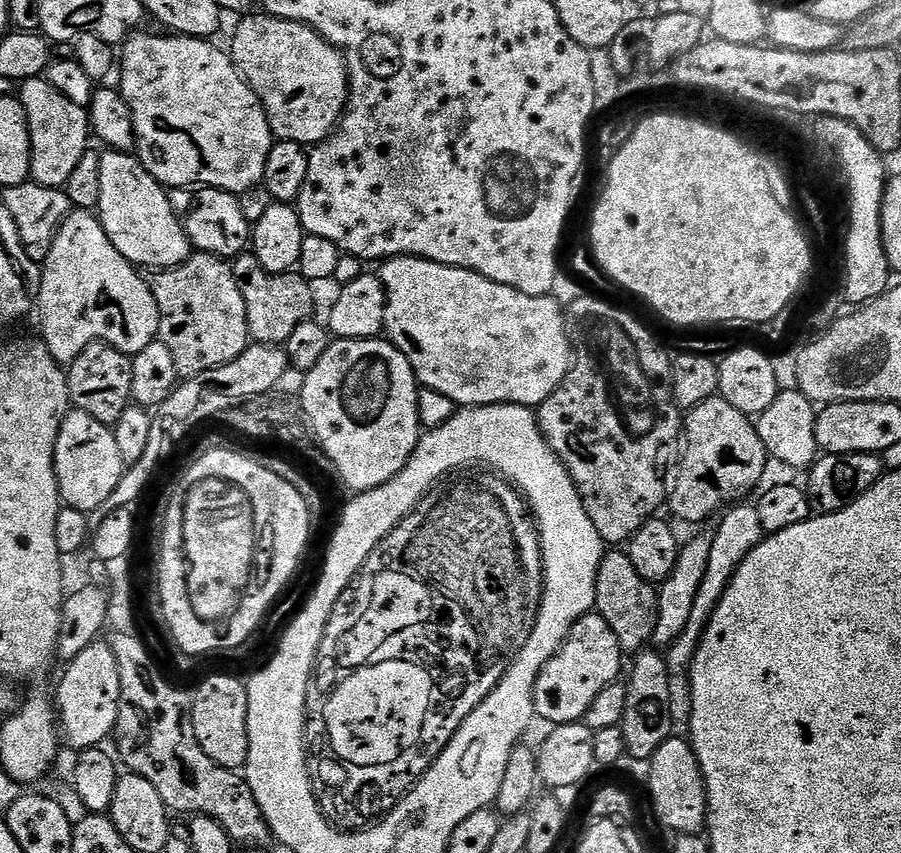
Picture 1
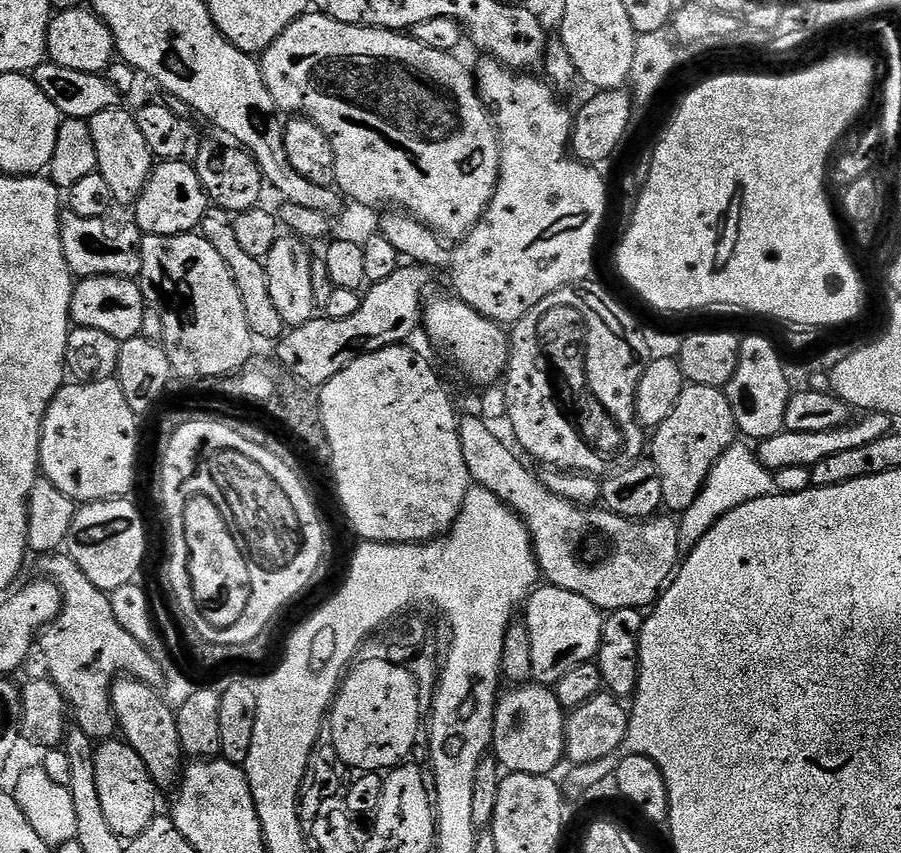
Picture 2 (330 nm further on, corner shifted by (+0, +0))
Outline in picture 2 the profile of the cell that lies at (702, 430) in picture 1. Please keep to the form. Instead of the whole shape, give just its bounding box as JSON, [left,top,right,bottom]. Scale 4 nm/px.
[650,384,738,514]

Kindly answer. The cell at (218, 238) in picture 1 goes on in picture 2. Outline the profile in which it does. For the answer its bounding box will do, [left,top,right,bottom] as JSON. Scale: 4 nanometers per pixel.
[134,160,210,236]

